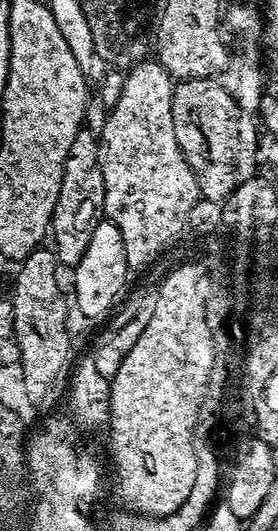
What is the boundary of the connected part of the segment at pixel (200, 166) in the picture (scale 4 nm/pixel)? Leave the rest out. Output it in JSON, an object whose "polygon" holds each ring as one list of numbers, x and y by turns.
{"polygon":[[212,77,210,79,181,79,178,80,178,82,175,83,175,92,173,93,173,133,177,133,177,145,181,145,181,153,183,154,183,160,189,165,189,169,193,169,193,177,197,177,197,185,199,186,199,193,202,198,208,199,209,201,217,201,218,203,222,203,223,200,227,199,229,197,229,193,233,193,233,189,237,189,237,185,241,185,246,181,246,179,252,178,256,174,255,171,255,158,260,158,261,155,261,143,259,147,259,133,261,135,260,128,257,126,255,128,255,123,253,120,252,112,246,111,245,109,241,109,241,105,237,105,237,101,234,97,232,97,231,94,227,91,227,88,223,86,222,82,218,78]]}

